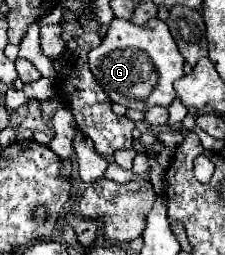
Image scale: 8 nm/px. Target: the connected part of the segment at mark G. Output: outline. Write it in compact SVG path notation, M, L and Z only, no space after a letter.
M112 19L102 45L90 51L88 59L90 71L94 73L98 85L114 103L120 103L128 109L144 111L156 105L168 107L176 99L172 83L184 75L184 61L174 45L168 25L160 19L140 27L126 19Z

